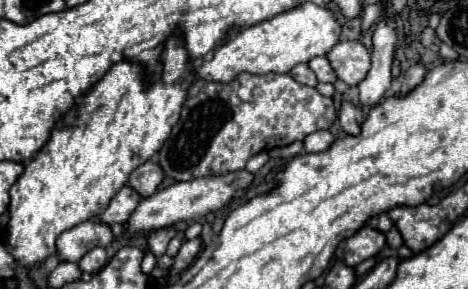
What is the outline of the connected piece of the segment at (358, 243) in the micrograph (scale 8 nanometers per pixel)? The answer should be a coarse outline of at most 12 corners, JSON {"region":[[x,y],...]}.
{"region":[[372,227],[346,239],[344,263],[356,267],[374,257],[386,243]]}

